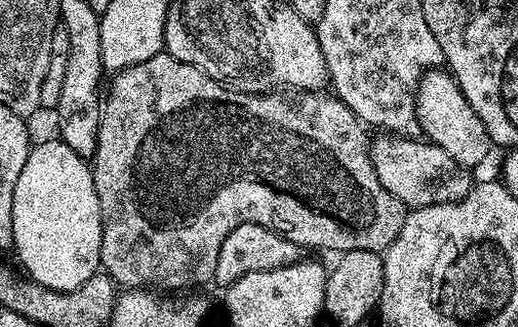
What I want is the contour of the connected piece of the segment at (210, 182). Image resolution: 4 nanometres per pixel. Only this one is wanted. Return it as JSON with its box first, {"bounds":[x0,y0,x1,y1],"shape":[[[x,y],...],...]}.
{"bounds":[90,51,406,291],"shape":[[[161,51],[142,63],[121,69],[111,80],[112,87],[109,91],[107,88],[106,100],[102,105],[96,155],[91,158],[90,164],[94,191],[98,191],[98,207],[102,219],[100,264],[103,272],[107,273],[117,286],[125,290],[188,291],[191,290],[188,289],[191,285],[215,282],[218,251],[222,251],[226,235],[230,235],[234,227],[242,227],[246,223],[273,229],[305,250],[333,249],[336,255],[343,255],[355,249],[383,254],[394,243],[398,231],[402,231],[406,206],[394,199],[394,195],[390,195],[386,187],[382,187],[378,180],[378,171],[374,169],[372,162],[369,134],[364,134],[365,126],[339,97],[310,89],[241,93],[239,89],[233,89],[225,82],[215,81],[197,65],[174,59],[166,51]]]}

